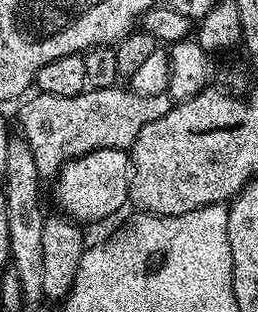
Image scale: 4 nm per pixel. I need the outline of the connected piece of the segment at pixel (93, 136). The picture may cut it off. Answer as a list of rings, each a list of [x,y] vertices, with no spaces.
[[[117,84],[101,90],[89,88],[78,96],[50,96],[36,92],[27,99],[29,102],[20,110],[19,133],[31,148],[36,170],[41,176],[55,176],[65,162],[95,150],[128,150],[138,132],[142,132],[146,124],[166,116],[174,104],[167,94],[144,96],[130,88],[123,90],[122,86]]]

